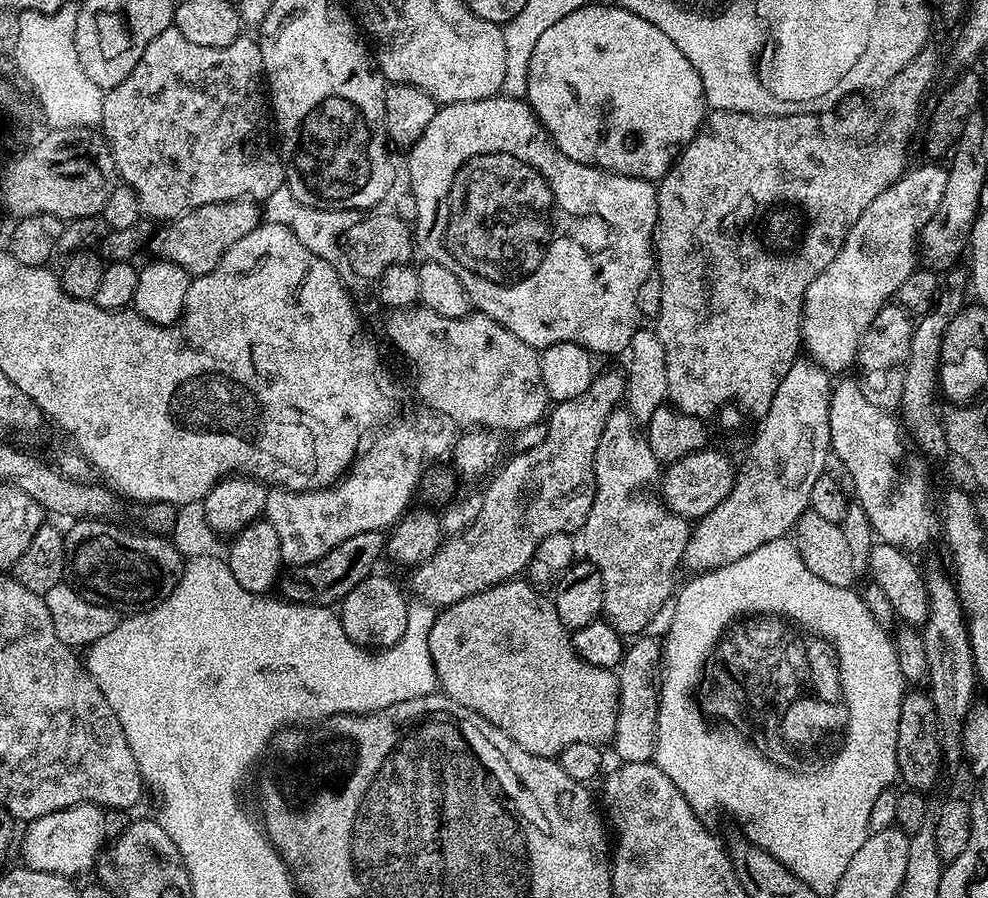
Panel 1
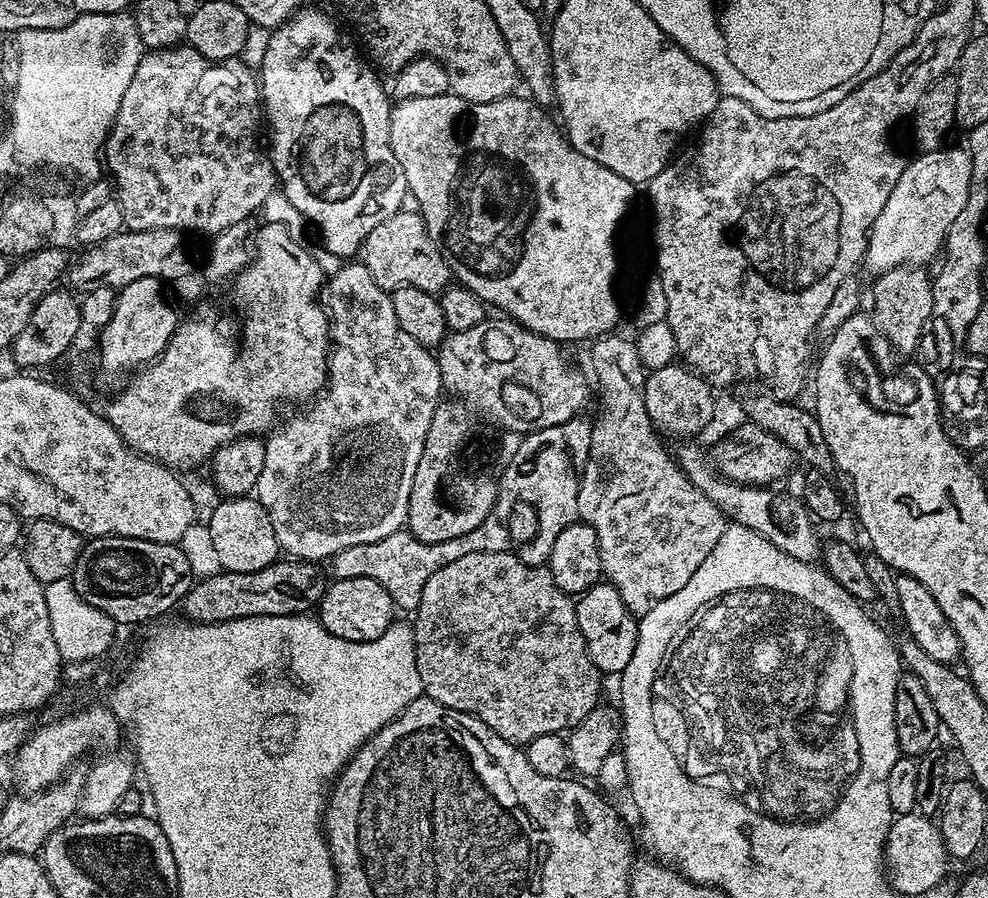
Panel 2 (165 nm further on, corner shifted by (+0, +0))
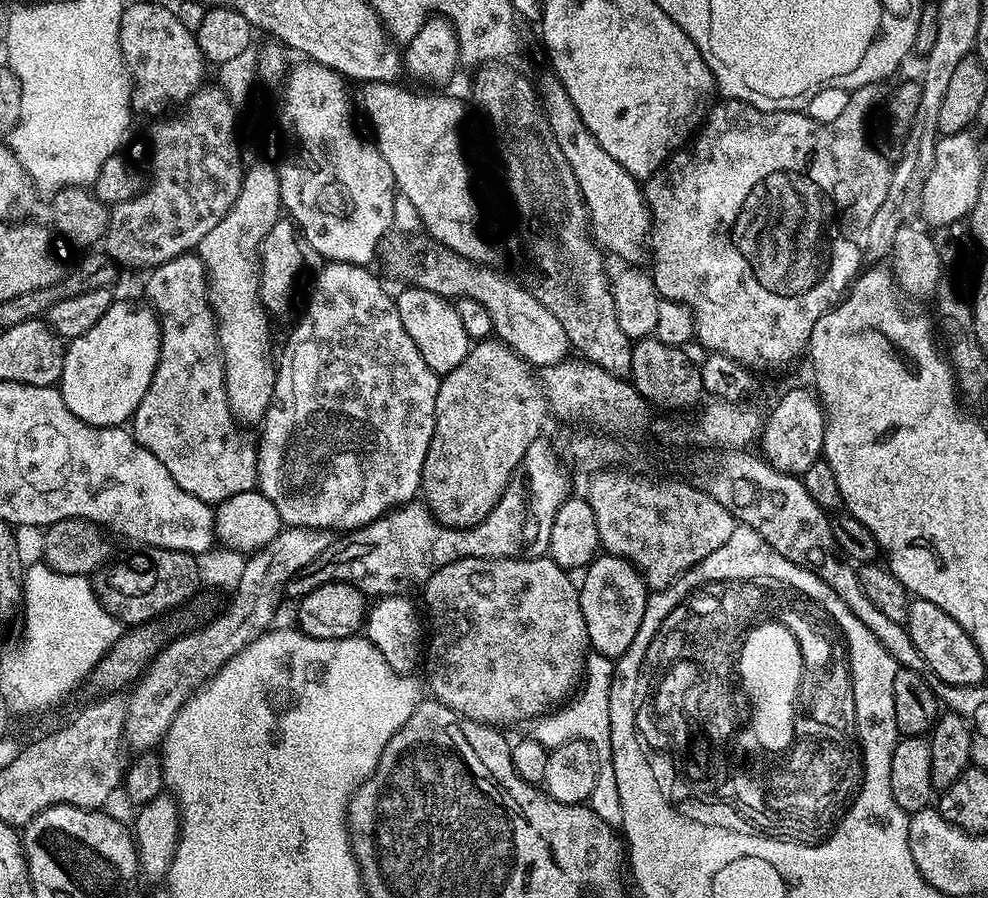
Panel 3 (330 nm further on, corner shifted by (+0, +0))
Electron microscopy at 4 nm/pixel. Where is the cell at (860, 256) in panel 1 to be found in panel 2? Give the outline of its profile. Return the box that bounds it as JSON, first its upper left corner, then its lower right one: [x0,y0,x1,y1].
[862,146,972,277]

